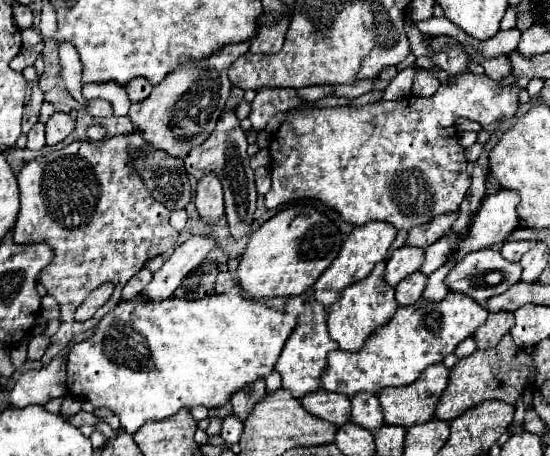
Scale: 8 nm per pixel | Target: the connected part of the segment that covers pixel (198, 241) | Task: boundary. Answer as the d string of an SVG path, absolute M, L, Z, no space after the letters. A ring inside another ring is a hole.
M193 235L189 241L181 243L173 255L165 261L165 265L153 273L153 281L141 291L151 301L161 301L171 297L173 291L181 285L181 281L209 255L215 247L215 237Z

